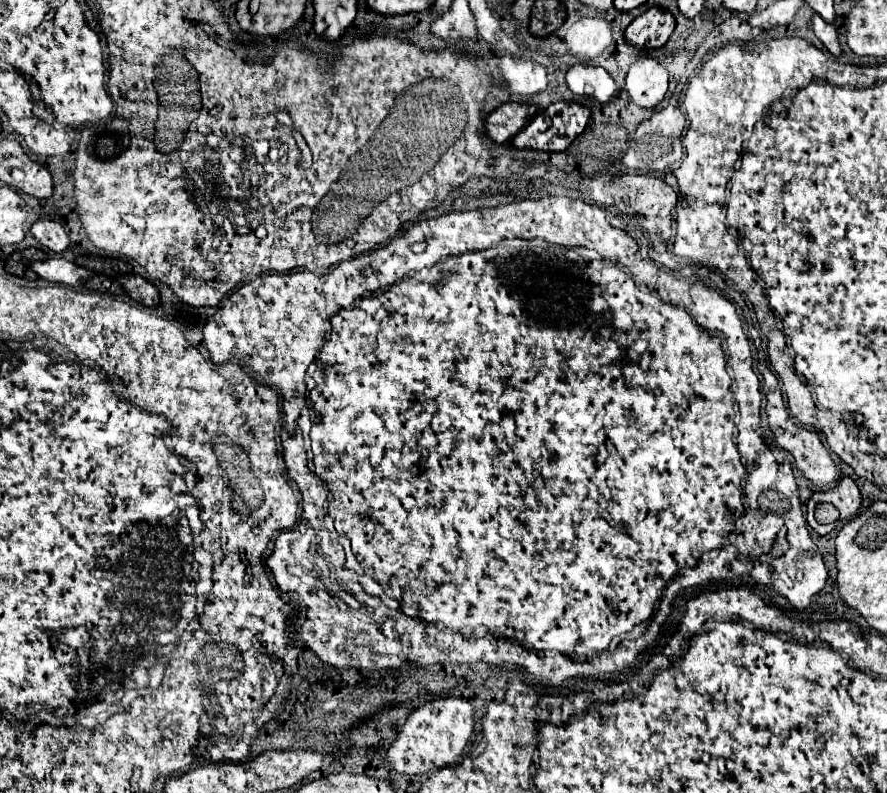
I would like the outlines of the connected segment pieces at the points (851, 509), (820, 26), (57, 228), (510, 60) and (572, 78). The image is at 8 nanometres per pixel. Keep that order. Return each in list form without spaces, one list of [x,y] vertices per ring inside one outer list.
[[[841,477],[841,481],[835,487],[815,493],[813,499],[833,503],[839,509],[843,521],[855,517],[859,513],[859,507],[861,507],[861,493],[851,477]]]
[[[813,15],[813,31],[831,55],[835,55],[835,57],[841,55],[841,47],[839,47],[839,41],[837,41],[837,29],[831,23],[825,23],[819,15]]]
[[[39,219],[39,221],[35,221],[35,223],[31,225],[31,233],[33,233],[33,237],[35,237],[41,245],[49,247],[49,249],[55,251],[55,253],[61,253],[61,251],[65,251],[65,249],[69,247],[69,235],[67,235],[67,231],[63,229],[63,225],[57,223],[57,221]]]
[[[503,55],[499,69],[509,83],[511,93],[529,97],[547,87],[547,71],[543,65],[539,65],[533,59],[527,57],[515,57],[515,55]]]
[[[577,63],[567,71],[567,85],[577,95],[591,95],[599,103],[607,103],[615,93],[615,81],[611,75],[597,65]]]

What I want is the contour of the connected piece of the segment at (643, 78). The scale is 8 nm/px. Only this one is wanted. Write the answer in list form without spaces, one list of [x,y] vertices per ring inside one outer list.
[[[643,57],[631,63],[627,73],[629,97],[645,109],[659,105],[667,93],[667,69],[653,57]]]

